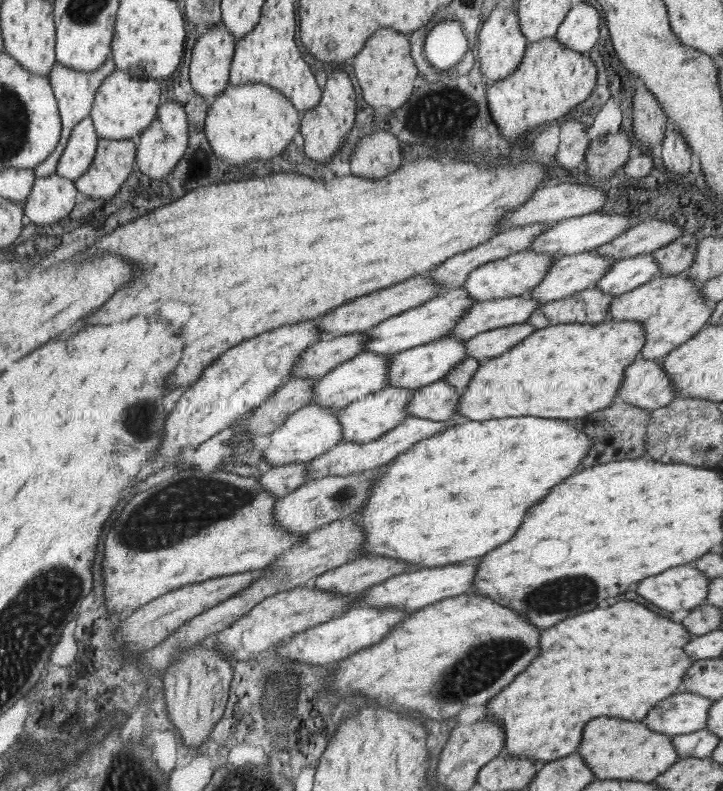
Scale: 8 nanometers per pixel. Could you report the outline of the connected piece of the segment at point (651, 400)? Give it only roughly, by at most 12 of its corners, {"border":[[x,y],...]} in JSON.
{"border":[[635,358],[615,398],[655,410],[677,396],[658,360]]}

